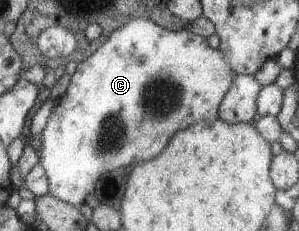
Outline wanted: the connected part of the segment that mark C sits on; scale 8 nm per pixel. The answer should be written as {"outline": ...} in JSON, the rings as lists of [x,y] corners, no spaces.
{"outline":[[[137,18],[135,21],[129,21],[121,29],[117,29],[115,33],[103,43],[97,51],[93,53],[88,59],[85,59],[72,75],[72,80],[66,94],[59,100],[55,109],[49,119],[49,123],[42,134],[42,147],[40,152],[40,163],[45,167],[48,174],[48,179],[51,185],[51,192],[54,197],[71,203],[75,206],[80,206],[85,203],[85,199],[89,195],[94,194],[95,185],[101,179],[103,173],[113,171],[119,167],[126,167],[132,164],[142,164],[143,162],[152,161],[155,157],[159,157],[164,153],[165,147],[169,145],[169,141],[181,130],[188,129],[191,125],[197,124],[199,121],[216,121],[220,118],[221,101],[225,99],[225,95],[233,85],[233,77],[236,73],[231,69],[229,59],[225,57],[225,53],[221,53],[221,49],[213,49],[209,45],[209,41],[201,35],[195,35],[187,29],[180,31],[169,31],[161,25],[157,25],[155,21],[146,18]]]}

